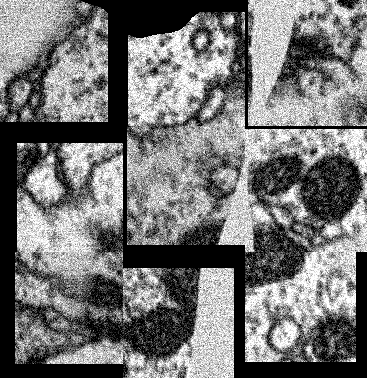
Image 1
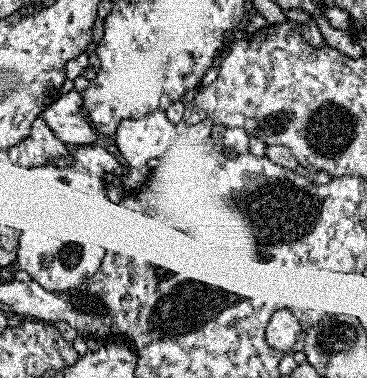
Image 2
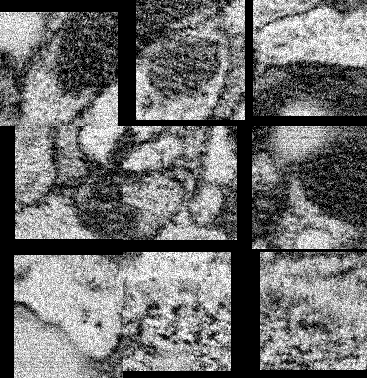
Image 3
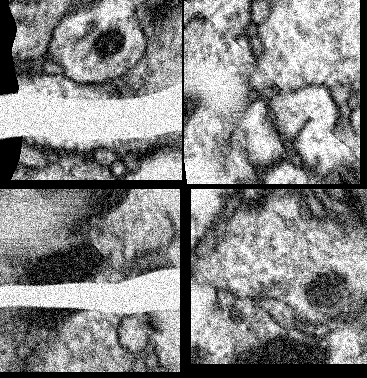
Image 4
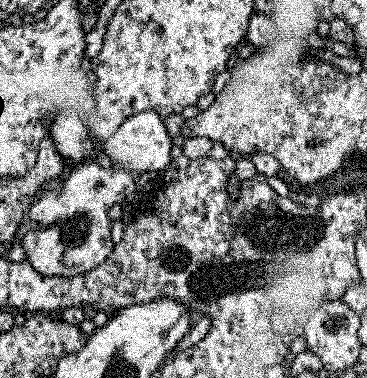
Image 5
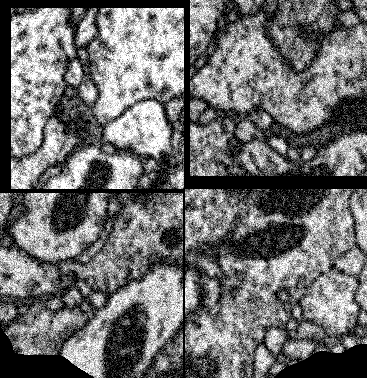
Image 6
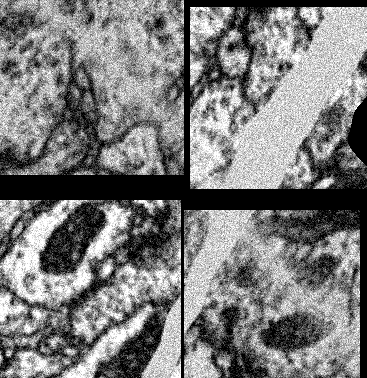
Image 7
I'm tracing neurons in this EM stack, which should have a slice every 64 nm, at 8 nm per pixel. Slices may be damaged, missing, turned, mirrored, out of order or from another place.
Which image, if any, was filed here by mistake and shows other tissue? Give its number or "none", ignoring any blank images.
3

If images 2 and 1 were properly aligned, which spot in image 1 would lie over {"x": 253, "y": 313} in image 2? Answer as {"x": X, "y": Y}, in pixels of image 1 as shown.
{"x": 252, "y": 317}

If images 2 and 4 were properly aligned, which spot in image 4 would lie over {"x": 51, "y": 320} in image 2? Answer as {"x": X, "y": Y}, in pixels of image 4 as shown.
{"x": 86, "y": 149}

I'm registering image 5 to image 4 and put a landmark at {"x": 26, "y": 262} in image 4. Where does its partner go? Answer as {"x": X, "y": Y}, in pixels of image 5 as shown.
{"x": 184, "y": 267}

